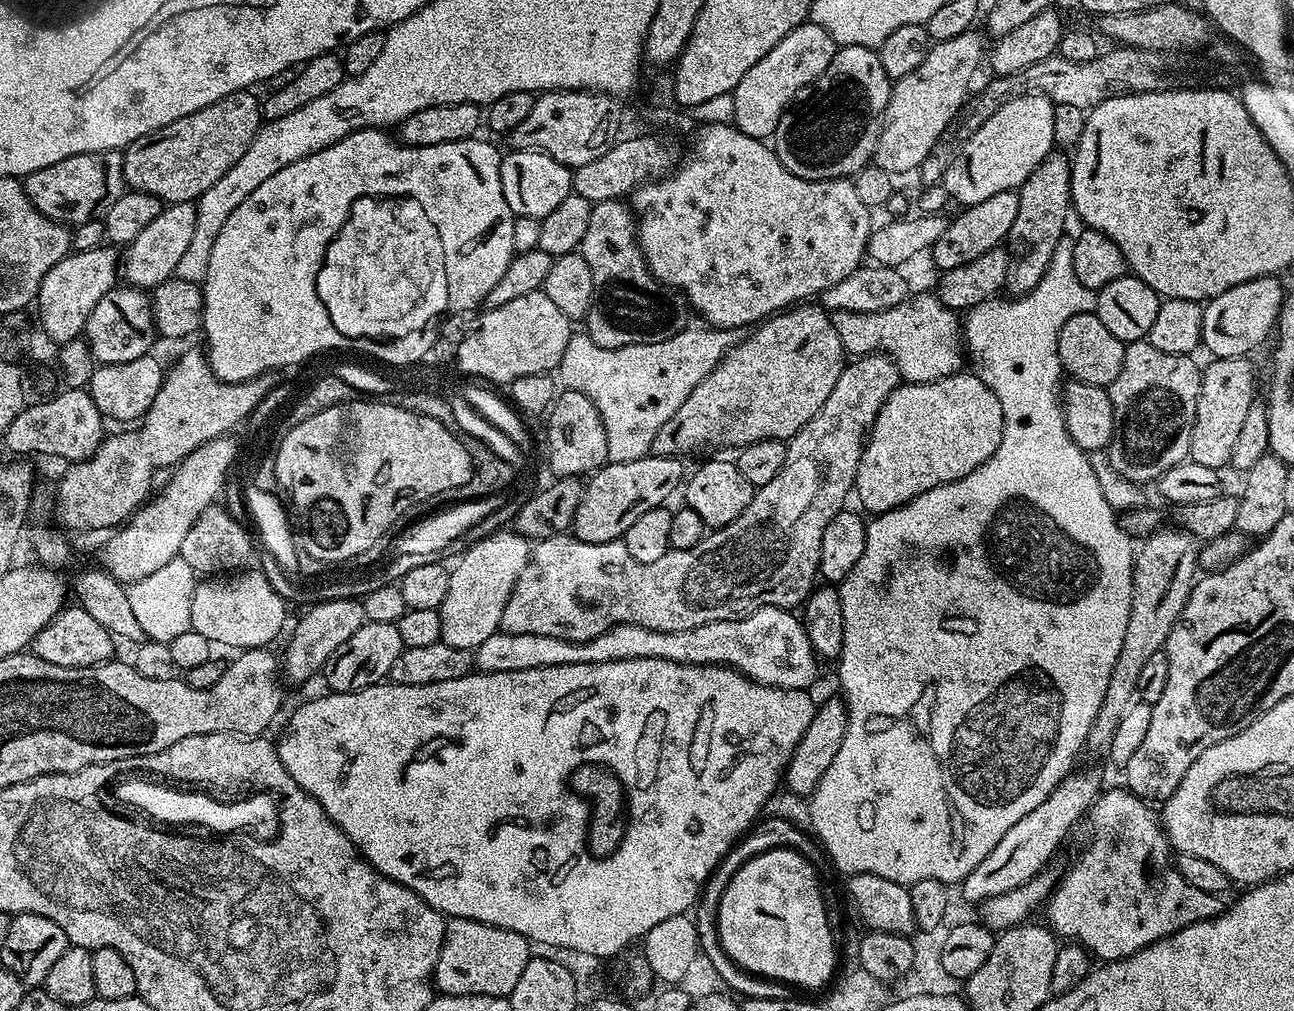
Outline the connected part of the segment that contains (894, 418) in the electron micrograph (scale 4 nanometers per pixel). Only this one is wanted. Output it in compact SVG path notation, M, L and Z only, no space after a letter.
M961 370L925 384L901 383L890 398L886 398L882 410L878 410L878 418L874 418L864 441L854 485L854 496L860 499L859 507L868 514L889 512L926 494L926 490L966 478L966 474L978 470L978 466L998 450L1003 429L1002 402L998 402L994 390L971 371Z

